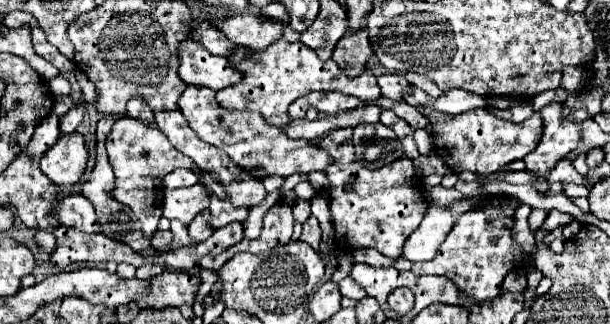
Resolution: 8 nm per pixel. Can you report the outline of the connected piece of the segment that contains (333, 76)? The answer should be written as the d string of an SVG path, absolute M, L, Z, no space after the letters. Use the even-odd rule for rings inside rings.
M284 39L272 43L272 47L264 51L244 51L230 57L236 67L244 71L244 83L236 83L232 87L224 87L216 93L216 101L228 111L258 111L266 123L282 127L290 121L288 105L298 97L304 97L312 91L340 91L344 95L354 95L362 103L370 103L380 97L380 87L370 69L364 69L356 77L348 77L346 69L342 69L336 61L320 61L316 51L306 47L304 43L286 43Z

